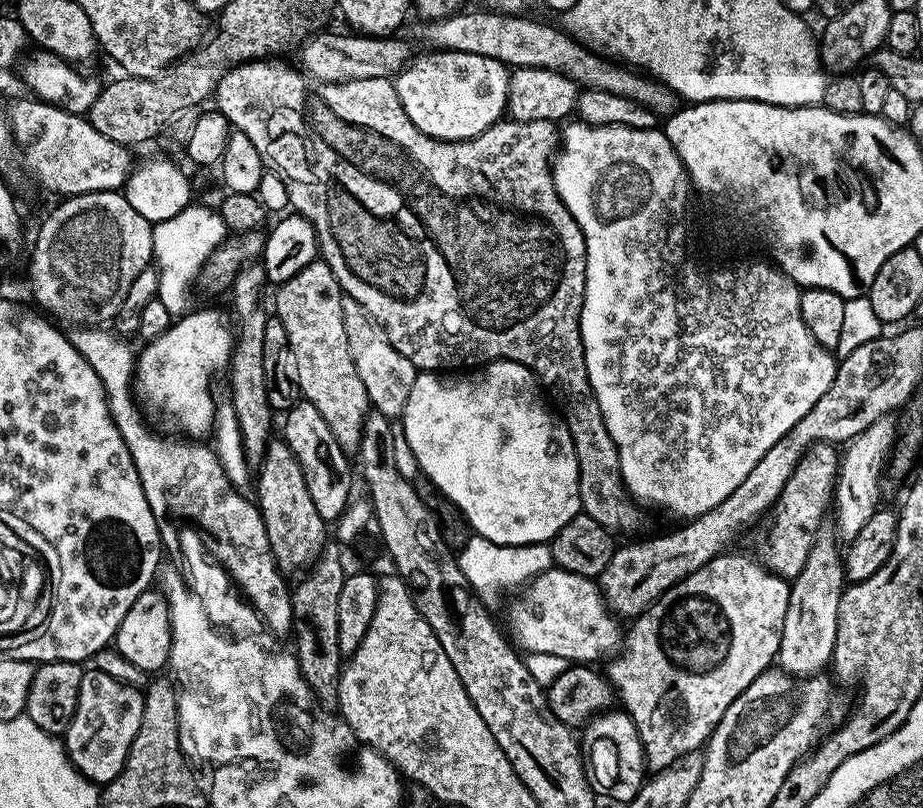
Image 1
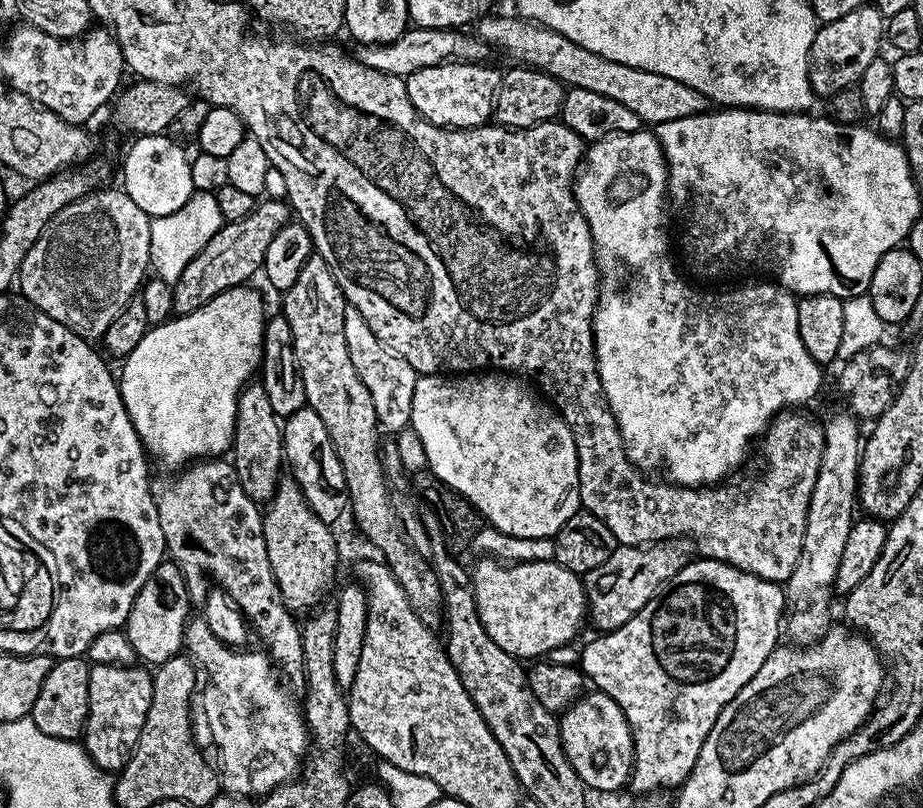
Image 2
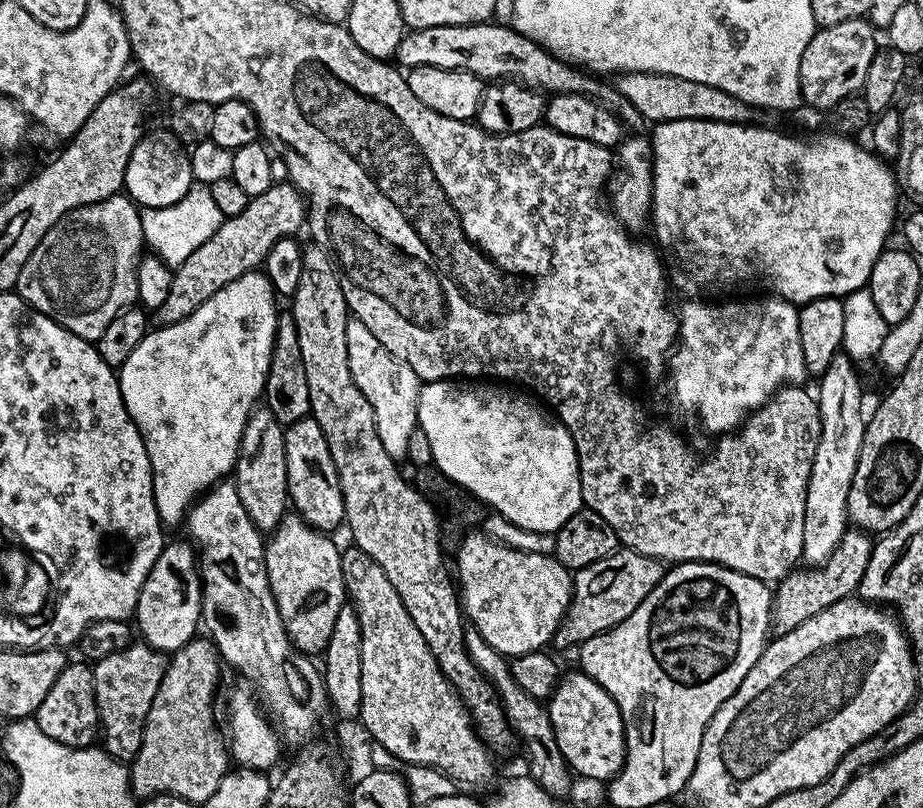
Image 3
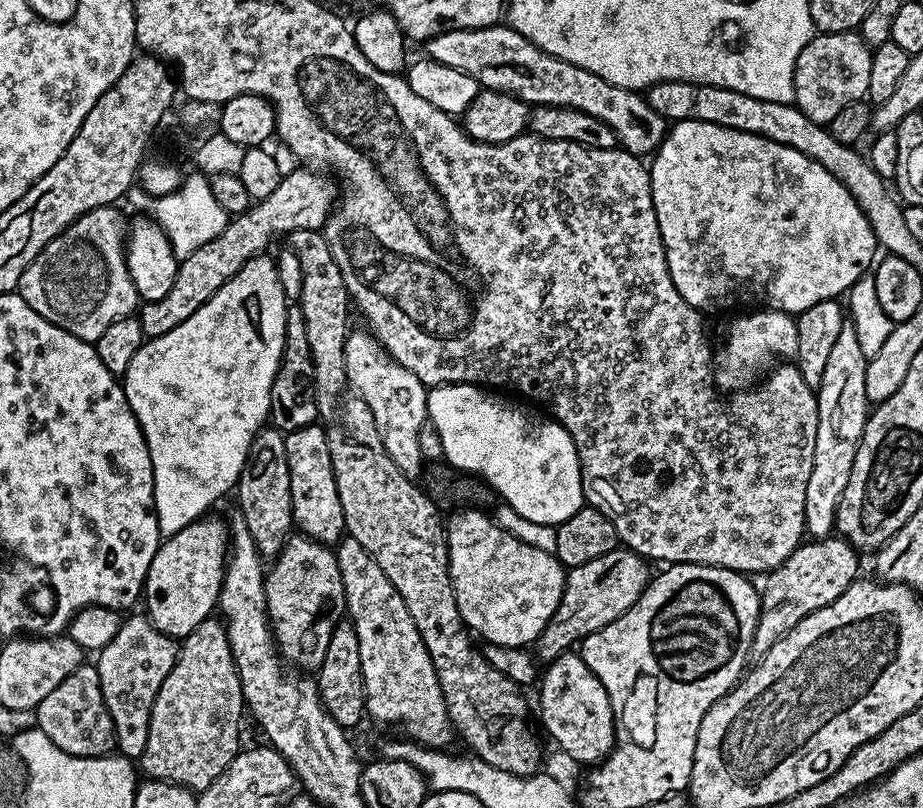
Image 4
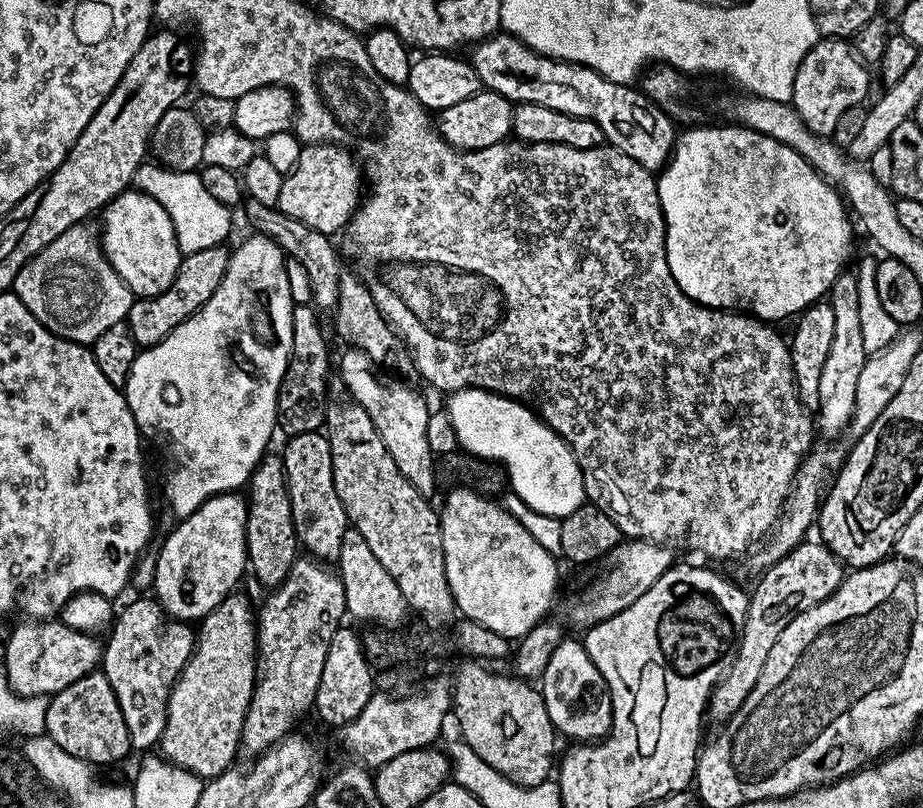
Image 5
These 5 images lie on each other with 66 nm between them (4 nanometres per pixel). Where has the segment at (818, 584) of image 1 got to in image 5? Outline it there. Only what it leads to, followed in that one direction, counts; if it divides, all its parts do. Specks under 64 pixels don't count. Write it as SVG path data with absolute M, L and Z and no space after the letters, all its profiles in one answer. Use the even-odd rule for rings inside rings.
M845 270L832 283L826 302L834 310L834 338L830 342L830 358L822 366L822 379L818 385L820 402L818 413L818 432L832 436L849 427L854 414L854 394L858 391L858 377L862 375L862 366L869 353L862 346L862 322L858 315L858 282L856 272Z

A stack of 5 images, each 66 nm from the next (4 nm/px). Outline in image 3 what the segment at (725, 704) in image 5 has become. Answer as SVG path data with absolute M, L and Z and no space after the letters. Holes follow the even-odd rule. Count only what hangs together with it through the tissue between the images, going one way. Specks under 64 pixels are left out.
M855 526L849 527L842 542L838 542L834 554L830 554L825 564L800 566L789 572L775 585L772 594L771 631L776 636L784 636L802 622L814 618L814 614L834 606L834 602L849 599L859 589L862 574L866 574L866 566L870 566L873 543L873 537L869 533Z

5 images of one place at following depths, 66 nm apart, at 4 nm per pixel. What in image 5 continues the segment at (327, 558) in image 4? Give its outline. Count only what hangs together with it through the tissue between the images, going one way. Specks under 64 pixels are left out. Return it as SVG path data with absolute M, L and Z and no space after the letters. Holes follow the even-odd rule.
M297 558L286 582L267 593L264 605L258 608L258 627L256 646L258 663L256 665L256 689L252 692L252 701L246 710L246 718L240 735L240 752L255 758L261 752L275 748L281 740L293 735L296 723L307 712L313 711L318 694L318 682L322 682L322 666L326 666L326 654L330 650L330 638L334 630L342 627L346 616L346 594L339 575L331 567L312 558Z

